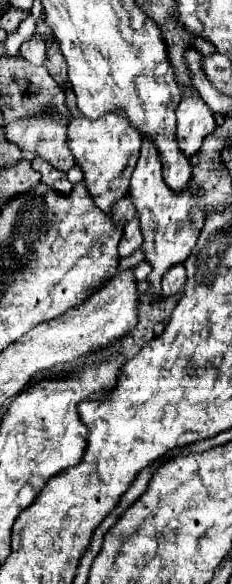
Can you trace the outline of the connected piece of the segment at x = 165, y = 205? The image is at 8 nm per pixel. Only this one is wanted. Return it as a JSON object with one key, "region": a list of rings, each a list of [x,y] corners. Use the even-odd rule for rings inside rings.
{"region":[[[143,140],[141,156],[139,156],[135,172],[131,176],[129,196],[133,198],[139,226],[141,226],[141,234],[143,234],[141,250],[145,252],[145,260],[151,264],[151,274],[147,276],[149,294],[153,296],[153,302],[157,302],[161,296],[163,274],[173,264],[181,264],[187,260],[187,256],[189,256],[189,252],[191,252],[193,244],[197,242],[197,236],[203,228],[201,212],[195,210],[197,196],[193,196],[191,190],[181,192],[181,196],[173,196],[173,192],[169,192],[169,186],[165,184],[165,180],[161,176],[161,162],[157,160],[157,150],[153,150],[153,144],[149,144],[149,140]]]}

